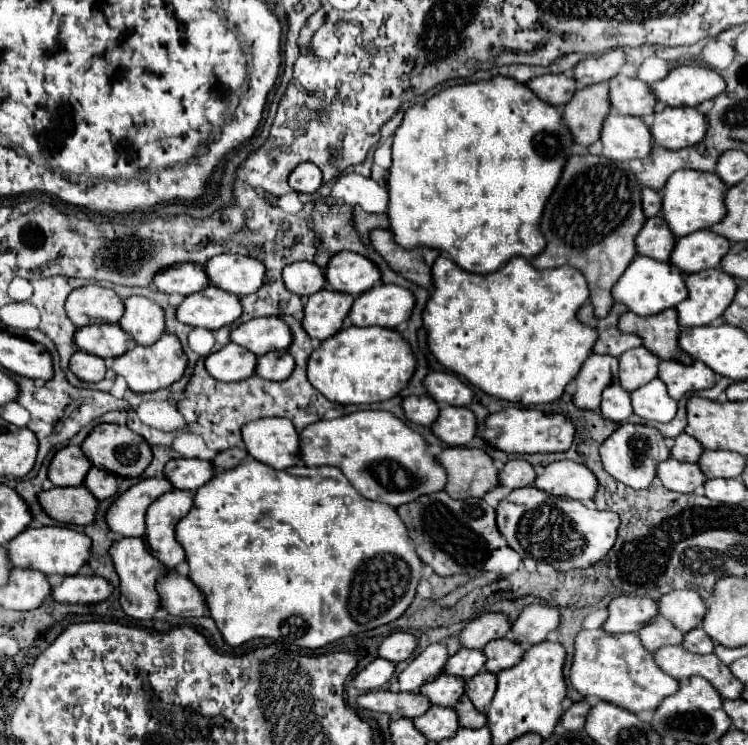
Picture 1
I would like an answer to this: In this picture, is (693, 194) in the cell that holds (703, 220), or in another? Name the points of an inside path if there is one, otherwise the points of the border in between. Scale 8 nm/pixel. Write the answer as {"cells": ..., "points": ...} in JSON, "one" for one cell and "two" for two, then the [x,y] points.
{"cells":"one","points":[[698,216]]}

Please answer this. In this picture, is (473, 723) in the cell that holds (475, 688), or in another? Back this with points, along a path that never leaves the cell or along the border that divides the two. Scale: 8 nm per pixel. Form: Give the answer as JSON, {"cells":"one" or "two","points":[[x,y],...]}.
{"cells":"two","points":[[465,694],[468,695],[468,697],[470,697],[473,706],[477,707],[479,712],[486,713]]}

